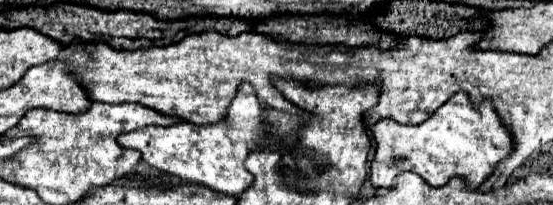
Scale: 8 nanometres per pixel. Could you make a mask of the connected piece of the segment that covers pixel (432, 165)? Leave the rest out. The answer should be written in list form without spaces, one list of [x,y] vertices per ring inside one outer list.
[[[464,90],[456,92],[444,106],[440,106],[426,122],[418,126],[400,126],[394,120],[382,120],[382,188],[392,188],[394,178],[400,172],[414,172],[426,180],[426,184],[440,188],[448,184],[450,178],[462,178],[468,188],[478,188],[490,174],[496,170],[498,162],[514,152],[514,138],[510,130],[498,118],[490,100],[482,100],[480,104],[470,102]]]

